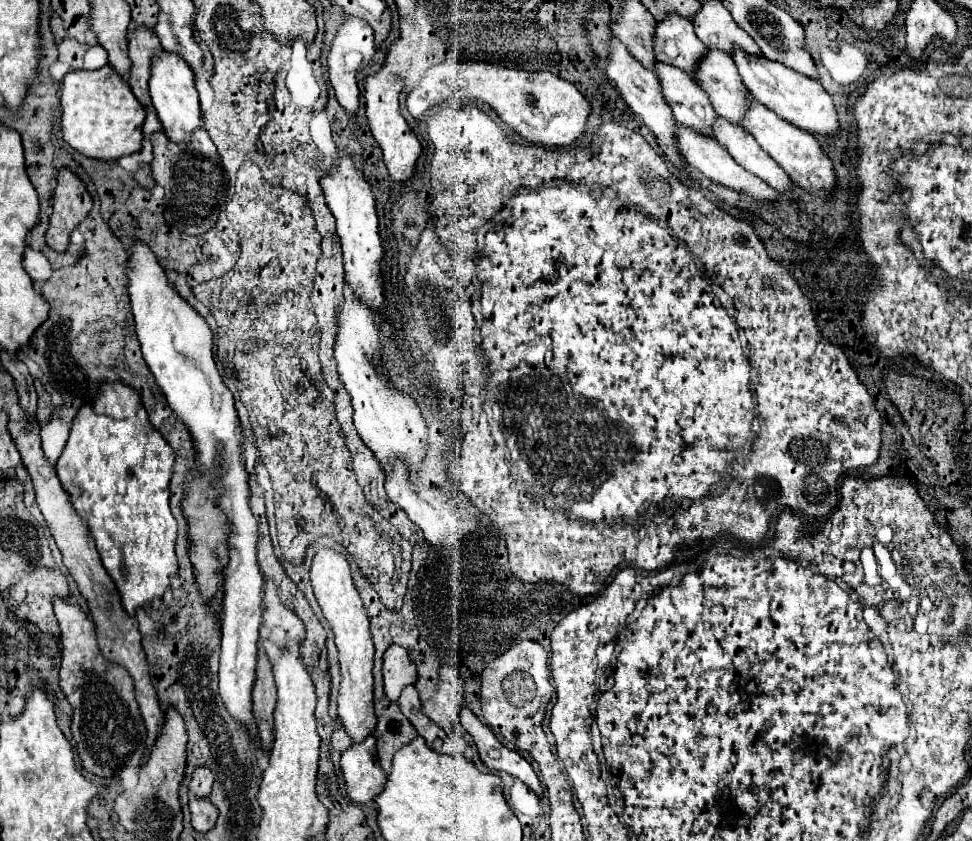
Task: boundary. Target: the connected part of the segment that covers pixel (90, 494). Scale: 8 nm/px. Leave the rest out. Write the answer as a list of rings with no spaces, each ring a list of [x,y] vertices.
[[[121,382],[101,384],[97,400],[93,404],[85,404],[77,412],[65,450],[57,460],[59,482],[69,494],[75,512],[85,520],[89,534],[97,544],[101,562],[113,578],[121,594],[123,608],[129,616],[135,616],[137,608],[147,608],[153,600],[161,600],[169,588],[171,576],[175,576],[179,570],[175,556],[177,520],[169,510],[169,482],[173,474],[173,462],[175,452],[149,424],[139,394]]]

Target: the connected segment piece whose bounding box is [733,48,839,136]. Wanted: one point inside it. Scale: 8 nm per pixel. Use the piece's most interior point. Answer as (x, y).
(801, 100)

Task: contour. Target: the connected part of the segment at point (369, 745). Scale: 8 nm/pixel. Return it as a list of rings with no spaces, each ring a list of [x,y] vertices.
[[[367,736],[365,740],[351,744],[341,754],[341,768],[351,800],[373,800],[381,790],[381,784],[385,784],[385,772],[377,760],[377,738]]]

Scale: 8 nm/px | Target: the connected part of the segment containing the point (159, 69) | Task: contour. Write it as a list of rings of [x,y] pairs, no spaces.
[[[161,52],[155,56],[151,66],[151,78],[149,78],[149,90],[151,100],[157,110],[157,116],[163,124],[165,136],[175,144],[185,144],[191,140],[193,132],[201,126],[201,108],[199,108],[199,92],[195,88],[193,72],[185,62],[181,62],[179,56]]]

